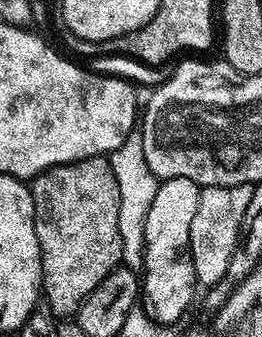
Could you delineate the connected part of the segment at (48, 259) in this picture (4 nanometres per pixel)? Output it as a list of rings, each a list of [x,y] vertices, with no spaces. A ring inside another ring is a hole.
[[[102,155],[79,159],[73,163],[63,163],[40,172],[31,180],[30,186],[34,201],[34,229],[38,233],[44,274],[42,295],[53,315],[72,317],[80,310],[84,298],[118,266],[122,259],[122,241],[118,233],[120,198],[112,176],[112,165]]]

